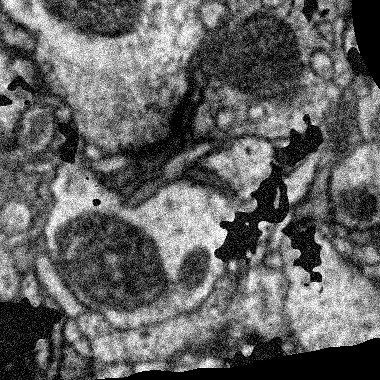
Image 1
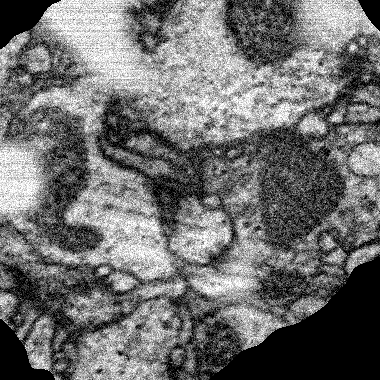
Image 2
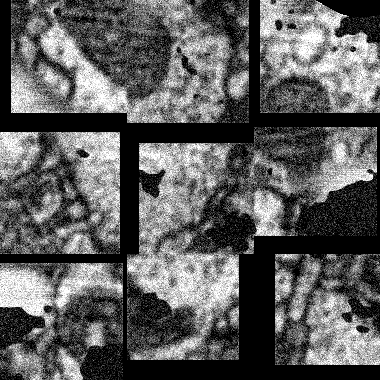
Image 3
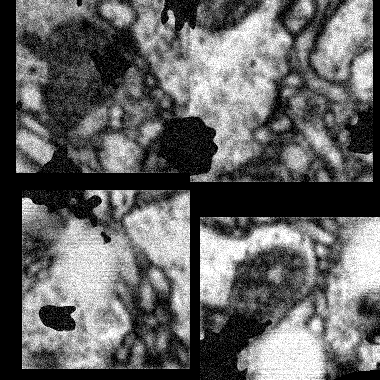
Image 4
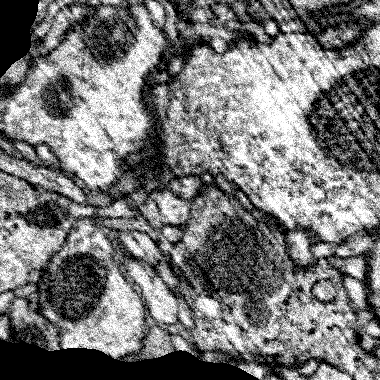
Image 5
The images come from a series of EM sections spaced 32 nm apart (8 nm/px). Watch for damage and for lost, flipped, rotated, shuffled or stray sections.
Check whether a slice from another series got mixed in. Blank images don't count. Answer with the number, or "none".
none

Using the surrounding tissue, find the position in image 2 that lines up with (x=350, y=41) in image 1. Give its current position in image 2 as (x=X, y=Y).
(x=359, y=254)

